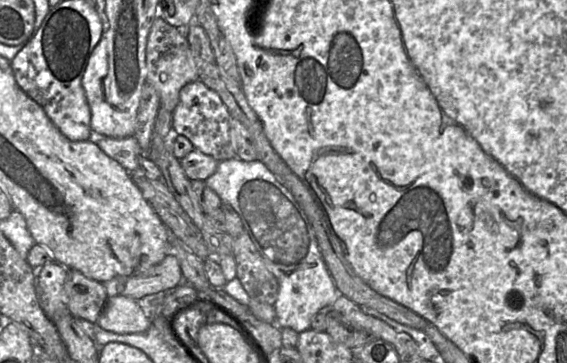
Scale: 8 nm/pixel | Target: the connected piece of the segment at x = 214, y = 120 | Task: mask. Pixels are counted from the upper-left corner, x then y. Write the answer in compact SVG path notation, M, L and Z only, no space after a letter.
M199 79L181 89L179 102L172 113L172 128L174 136L186 137L195 150L217 161L225 161L236 157L230 136L230 119L231 115L219 95Z

